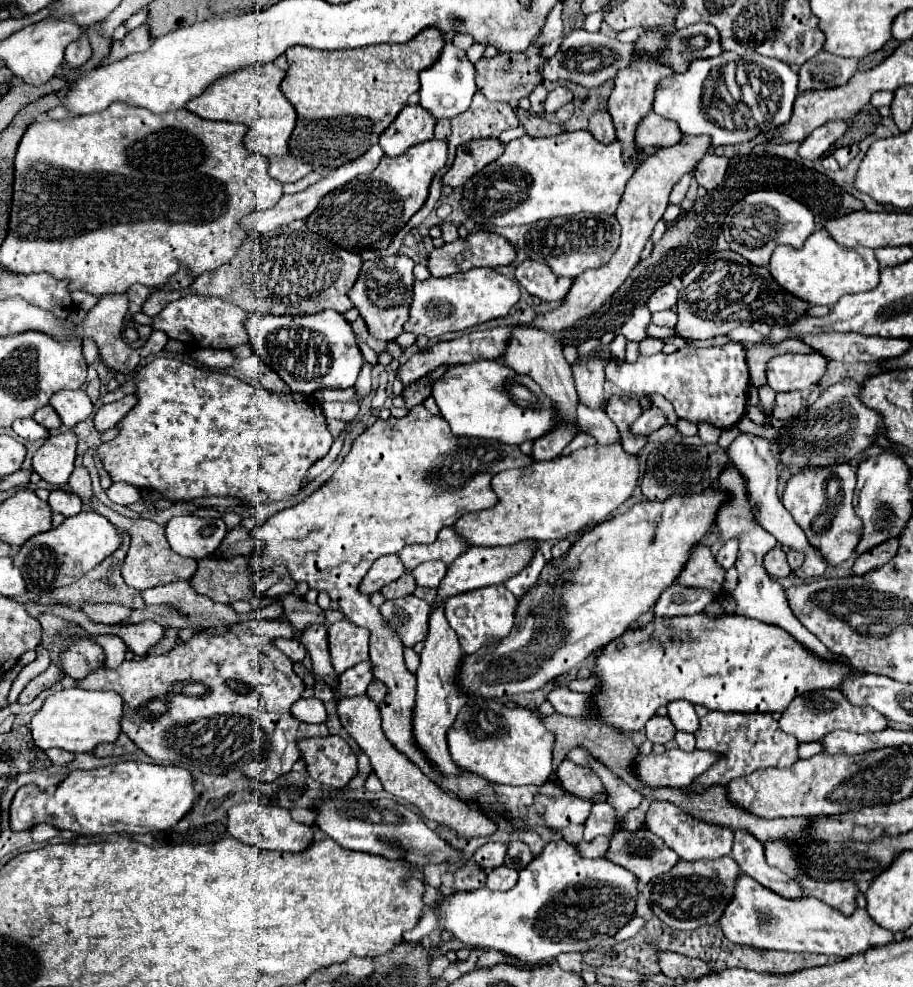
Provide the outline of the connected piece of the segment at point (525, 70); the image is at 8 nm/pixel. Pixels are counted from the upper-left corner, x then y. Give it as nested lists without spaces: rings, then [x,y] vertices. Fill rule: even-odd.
[[[538,33],[530,41],[530,47],[526,51],[522,51],[522,53],[498,53],[498,55],[494,55],[490,59],[482,57],[476,63],[476,69],[478,69],[478,77],[476,77],[478,91],[486,99],[516,103],[522,97],[528,97],[542,83],[542,67],[544,65],[546,65],[546,57],[542,55],[542,35]]]

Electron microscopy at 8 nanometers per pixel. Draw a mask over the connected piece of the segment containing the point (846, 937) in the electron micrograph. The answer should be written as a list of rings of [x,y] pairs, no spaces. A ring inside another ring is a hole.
[[[740,873],[736,877],[734,897],[724,909],[724,915],[718,921],[722,933],[738,945],[750,945],[756,949],[776,949],[776,951],[808,951],[808,953],[826,953],[838,957],[850,957],[856,953],[864,953],[866,949],[886,945],[892,941],[892,933],[886,933],[880,925],[876,925],[866,909],[856,909],[852,917],[846,917],[832,909],[830,905],[802,897],[800,901],[788,901],[770,893],[758,885],[752,877]]]

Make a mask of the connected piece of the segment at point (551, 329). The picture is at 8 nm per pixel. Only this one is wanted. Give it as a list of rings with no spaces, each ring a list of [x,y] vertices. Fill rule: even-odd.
[[[686,135],[676,145],[660,149],[654,157],[642,157],[636,173],[626,183],[626,191],[616,209],[616,219],[622,227],[622,237],[620,237],[620,245],[618,245],[616,253],[612,255],[612,259],[606,265],[602,265],[598,269],[588,269],[586,273],[576,277],[570,293],[566,295],[564,305],[556,311],[540,313],[532,325],[538,329],[544,329],[546,333],[558,333],[566,327],[572,327],[578,319],[594,313],[594,309],[598,309],[602,303],[606,303],[610,299],[610,293],[614,293],[614,289],[618,289],[618,285],[622,285],[622,281],[628,277],[628,273],[640,261],[640,253],[642,253],[646,241],[650,239],[654,225],[662,219],[662,215],[668,207],[668,195],[670,195],[672,187],[682,179],[682,175],[690,173],[698,165],[698,161],[702,161],[706,151],[710,151],[710,149],[712,149],[712,141],[708,135],[698,135],[698,137]]]

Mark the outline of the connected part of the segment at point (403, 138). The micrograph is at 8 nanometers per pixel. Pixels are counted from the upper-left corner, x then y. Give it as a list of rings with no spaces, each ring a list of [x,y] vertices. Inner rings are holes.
[[[406,105],[392,125],[382,133],[380,147],[388,157],[402,155],[412,145],[424,143],[434,137],[436,119],[430,111],[422,109],[420,105]]]

